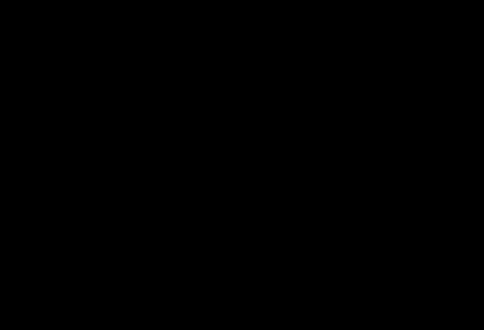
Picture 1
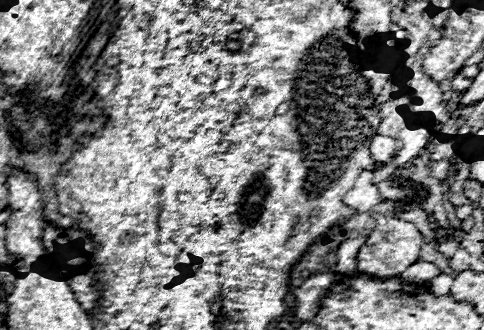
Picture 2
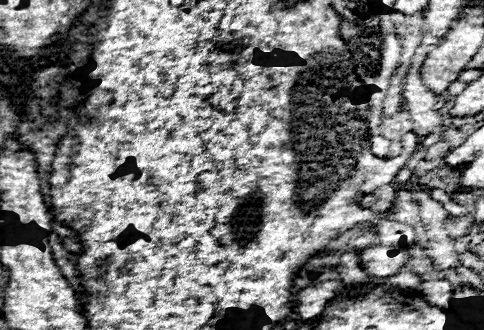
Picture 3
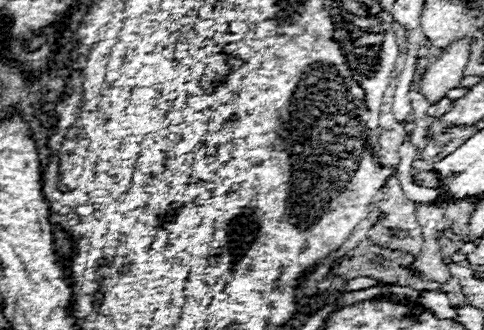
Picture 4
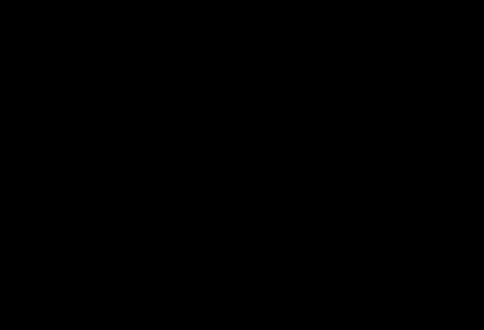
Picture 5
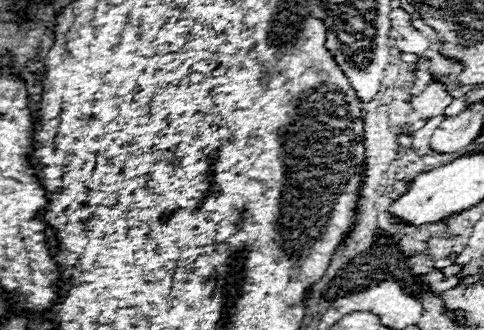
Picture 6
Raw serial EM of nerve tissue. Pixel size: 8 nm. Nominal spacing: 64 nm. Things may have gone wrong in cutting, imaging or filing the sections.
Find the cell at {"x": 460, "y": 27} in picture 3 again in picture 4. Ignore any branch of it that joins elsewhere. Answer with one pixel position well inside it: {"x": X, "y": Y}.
{"x": 446, "y": 72}

